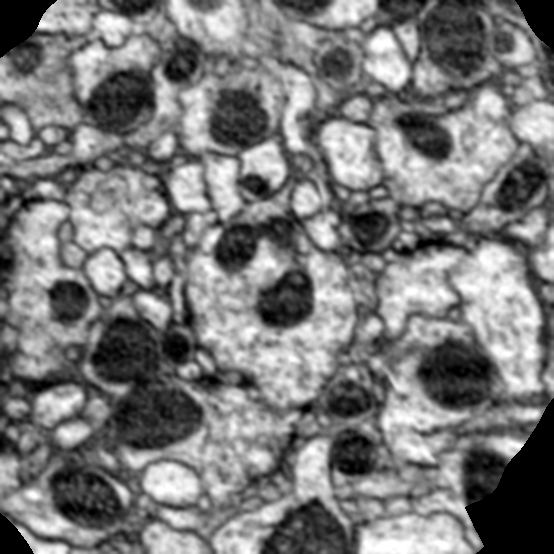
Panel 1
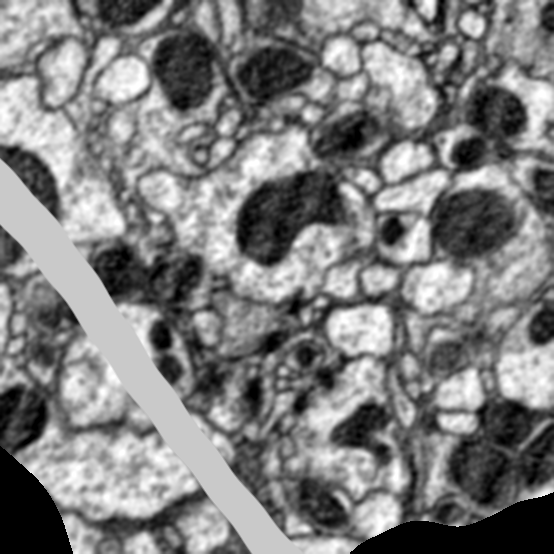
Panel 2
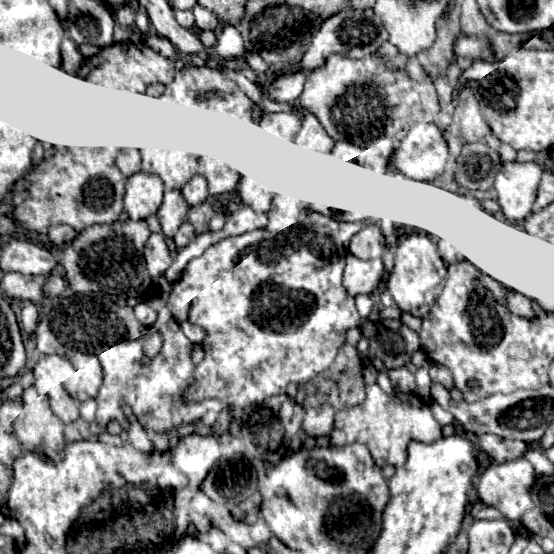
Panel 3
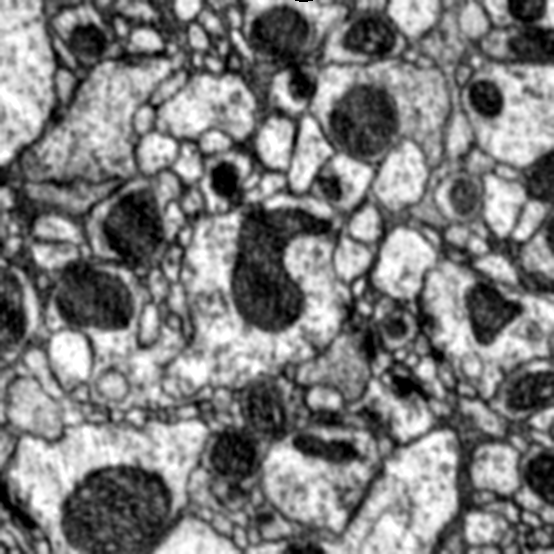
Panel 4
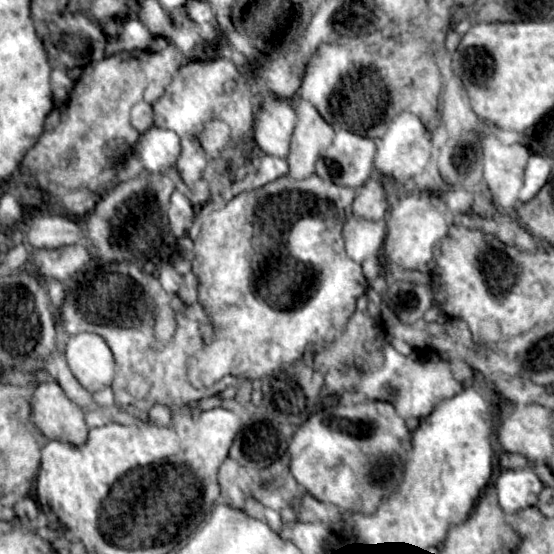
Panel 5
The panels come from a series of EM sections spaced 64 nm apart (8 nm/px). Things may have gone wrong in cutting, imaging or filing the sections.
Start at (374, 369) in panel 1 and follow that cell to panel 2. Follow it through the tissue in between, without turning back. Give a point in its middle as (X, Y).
(208, 324)

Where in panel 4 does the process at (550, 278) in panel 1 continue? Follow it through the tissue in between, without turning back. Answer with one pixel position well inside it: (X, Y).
(495, 465)

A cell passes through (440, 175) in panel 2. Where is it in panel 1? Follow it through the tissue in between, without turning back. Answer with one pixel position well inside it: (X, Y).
(223, 175)

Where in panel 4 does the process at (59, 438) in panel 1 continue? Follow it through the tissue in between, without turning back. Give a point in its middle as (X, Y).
(50, 258)

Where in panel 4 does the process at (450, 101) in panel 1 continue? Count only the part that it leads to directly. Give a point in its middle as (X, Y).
(494, 266)

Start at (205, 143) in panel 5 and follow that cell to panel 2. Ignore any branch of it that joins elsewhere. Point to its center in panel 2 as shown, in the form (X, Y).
(378, 99)

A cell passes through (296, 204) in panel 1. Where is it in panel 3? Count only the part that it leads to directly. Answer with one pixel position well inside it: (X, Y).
(370, 244)

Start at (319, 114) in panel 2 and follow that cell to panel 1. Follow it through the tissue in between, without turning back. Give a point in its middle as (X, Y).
(165, 268)

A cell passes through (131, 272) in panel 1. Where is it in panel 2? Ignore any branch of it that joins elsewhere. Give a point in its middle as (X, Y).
(355, 88)

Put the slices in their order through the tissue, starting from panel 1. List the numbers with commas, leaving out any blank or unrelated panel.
1, 3, 5, 4, 2

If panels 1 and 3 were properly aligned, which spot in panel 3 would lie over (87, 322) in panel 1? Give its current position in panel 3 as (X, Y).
(97, 222)

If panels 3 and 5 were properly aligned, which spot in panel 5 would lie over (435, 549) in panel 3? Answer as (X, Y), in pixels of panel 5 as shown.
(467, 499)

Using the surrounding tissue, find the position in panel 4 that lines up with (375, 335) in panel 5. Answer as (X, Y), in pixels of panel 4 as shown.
(357, 361)

